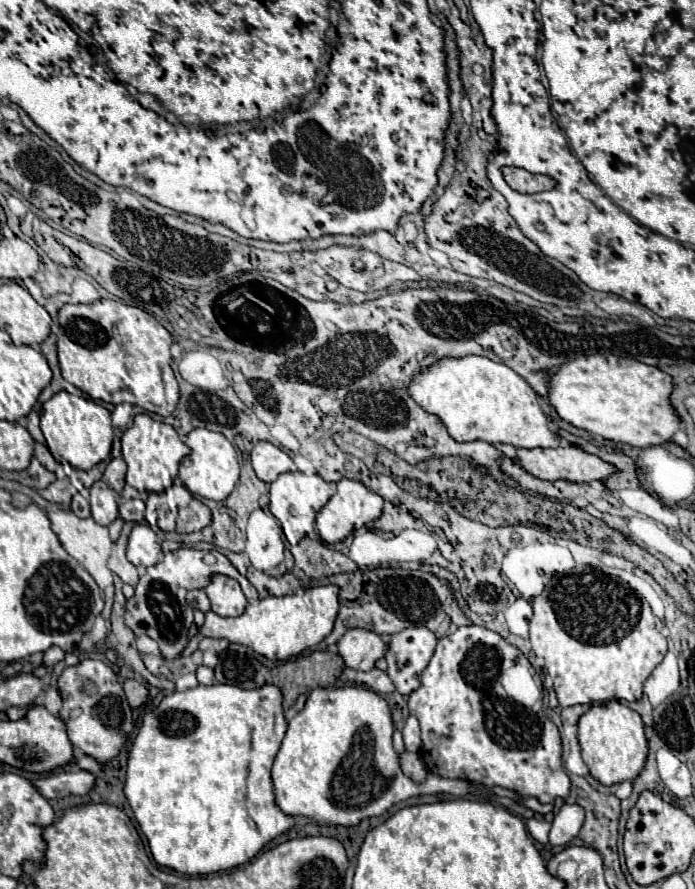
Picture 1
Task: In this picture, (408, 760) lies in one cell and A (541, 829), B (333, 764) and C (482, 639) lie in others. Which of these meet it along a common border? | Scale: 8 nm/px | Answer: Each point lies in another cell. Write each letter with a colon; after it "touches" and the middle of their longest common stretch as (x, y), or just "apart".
A: apart
B: touches (400, 766)
C: touches (424, 762)

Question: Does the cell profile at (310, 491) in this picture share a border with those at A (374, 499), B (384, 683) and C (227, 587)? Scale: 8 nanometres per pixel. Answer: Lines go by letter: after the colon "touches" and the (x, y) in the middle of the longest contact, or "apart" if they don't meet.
A: touches (322, 506)
B: apart
C: apart

